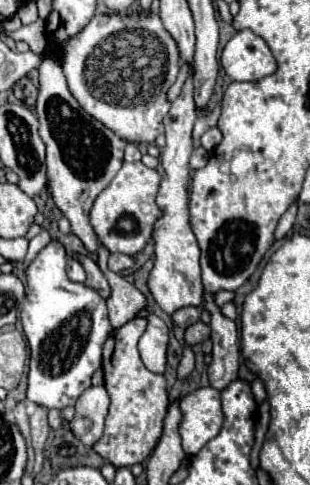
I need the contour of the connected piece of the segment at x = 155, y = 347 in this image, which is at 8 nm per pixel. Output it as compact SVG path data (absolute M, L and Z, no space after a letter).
M142 310L138 316L148 320L148 328L138 342L140 358L150 372L162 374L166 368L166 348L168 348L168 328L162 318Z

